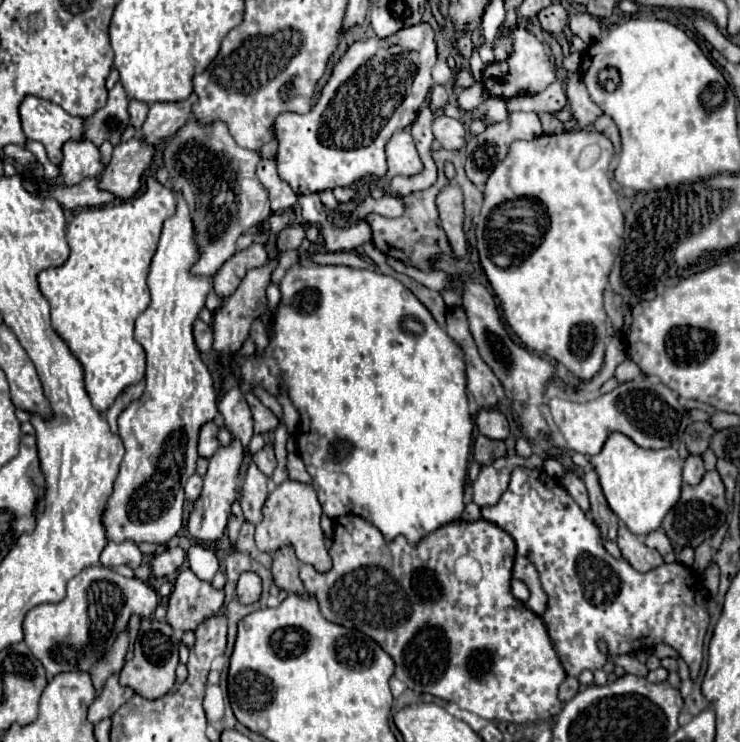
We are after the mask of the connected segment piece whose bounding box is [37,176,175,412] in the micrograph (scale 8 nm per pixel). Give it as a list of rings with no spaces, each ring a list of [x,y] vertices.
[[[149,176],[147,188],[141,196],[103,208],[81,210],[67,228],[71,256],[65,264],[57,268],[47,268],[43,270],[43,274],[37,276],[39,290],[51,306],[51,326],[67,344],[71,354],[81,362],[85,390],[99,412],[105,412],[123,388],[137,384],[145,376],[145,350],[133,338],[133,326],[137,316],[145,310],[145,306],[149,306],[149,288],[145,284],[149,264],[157,250],[163,220],[173,214],[173,192]]]

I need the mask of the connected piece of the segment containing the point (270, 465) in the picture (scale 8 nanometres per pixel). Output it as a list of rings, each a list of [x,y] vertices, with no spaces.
[[[265,446],[261,452],[257,452],[253,456],[253,462],[259,466],[259,470],[267,476],[273,474],[275,466],[277,466],[277,460],[275,460],[275,454],[273,454],[273,448],[271,446]]]

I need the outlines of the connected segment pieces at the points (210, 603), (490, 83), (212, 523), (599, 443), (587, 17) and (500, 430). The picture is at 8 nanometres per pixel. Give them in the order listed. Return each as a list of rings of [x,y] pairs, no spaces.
[[[189,568],[181,570],[175,584],[173,584],[173,592],[169,596],[169,606],[167,606],[167,624],[173,630],[195,630],[199,622],[215,616],[219,612],[219,608],[223,606],[223,590],[215,590],[209,582],[199,580]]]
[[[525,28],[515,30],[513,34],[513,46],[509,56],[503,62],[491,62],[485,66],[483,70],[483,88],[489,96],[497,96],[497,98],[513,98],[519,94],[529,94],[535,96],[539,92],[543,92],[549,84],[553,84],[557,80],[555,74],[555,64],[553,58],[545,52],[545,46],[541,44],[541,40]]]
[[[233,438],[229,446],[219,446],[213,458],[209,458],[209,468],[203,478],[203,492],[189,514],[187,530],[191,532],[193,538],[207,542],[207,540],[217,540],[223,536],[229,516],[231,516],[231,506],[241,496],[239,494],[239,468],[243,464],[243,456],[245,456],[243,444]]]
[[[653,376],[625,382],[613,392],[591,402],[573,402],[569,398],[555,396],[549,400],[549,408],[559,432],[565,436],[567,448],[585,456],[599,454],[611,432],[629,436],[641,448],[679,446],[683,432],[691,422],[689,410],[679,404],[677,394],[673,394],[673,390]]]
[[[575,14],[575,16],[571,16],[569,18],[569,26],[571,26],[571,32],[575,36],[579,36],[587,44],[597,42],[599,36],[601,36],[599,22],[591,14]]]
[[[481,408],[477,414],[477,428],[489,440],[505,442],[509,436],[509,422],[507,418],[495,408]]]

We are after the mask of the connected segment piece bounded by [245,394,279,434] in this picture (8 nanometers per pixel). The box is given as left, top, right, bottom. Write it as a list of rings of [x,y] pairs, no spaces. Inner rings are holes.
[[[245,394],[245,398],[247,398],[247,404],[249,404],[251,412],[253,412],[255,424],[259,426],[259,434],[271,432],[271,430],[275,430],[275,428],[279,426],[279,418],[277,418],[269,408],[265,408],[265,406],[259,402],[257,396],[253,396],[253,394]]]

